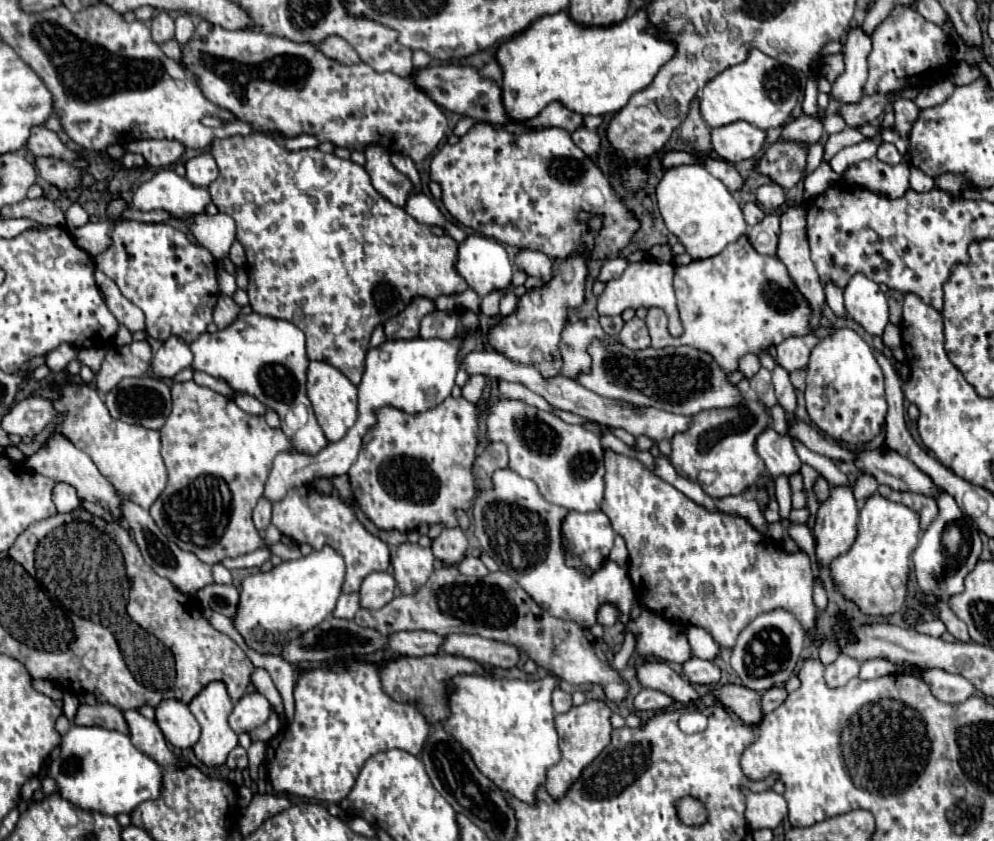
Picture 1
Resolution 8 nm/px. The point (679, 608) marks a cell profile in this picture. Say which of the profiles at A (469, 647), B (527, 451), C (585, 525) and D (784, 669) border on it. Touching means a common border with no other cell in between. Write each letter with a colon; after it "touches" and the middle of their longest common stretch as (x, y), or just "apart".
A: apart
B: touches (603, 478)
C: touches (609, 520)
D: touches (765, 613)

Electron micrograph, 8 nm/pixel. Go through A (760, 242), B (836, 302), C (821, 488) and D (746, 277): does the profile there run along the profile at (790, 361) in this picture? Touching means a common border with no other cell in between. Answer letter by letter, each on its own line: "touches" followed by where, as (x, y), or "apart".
A: apart
B: apart
C: apart
D: touches (799, 335)

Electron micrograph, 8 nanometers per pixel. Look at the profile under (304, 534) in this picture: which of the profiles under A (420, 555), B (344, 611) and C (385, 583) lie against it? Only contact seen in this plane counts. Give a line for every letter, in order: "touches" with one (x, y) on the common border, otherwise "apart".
A: touches (391, 562)
B: touches (349, 592)
C: touches (371, 573)

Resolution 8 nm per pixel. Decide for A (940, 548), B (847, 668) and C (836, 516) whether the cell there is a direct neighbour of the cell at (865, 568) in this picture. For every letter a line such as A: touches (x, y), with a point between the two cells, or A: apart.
A: touches (912, 552)
B: apart
C: touches (853, 541)

